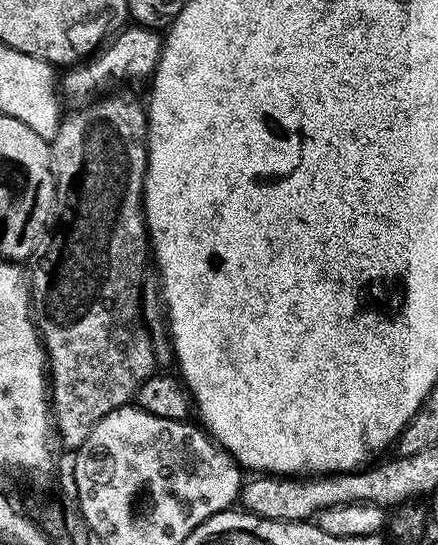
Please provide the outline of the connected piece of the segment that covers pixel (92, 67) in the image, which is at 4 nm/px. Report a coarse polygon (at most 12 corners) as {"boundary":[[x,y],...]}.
{"boundary":[[128,26],[69,67],[63,99],[83,106],[124,79],[147,81],[157,29]]}

